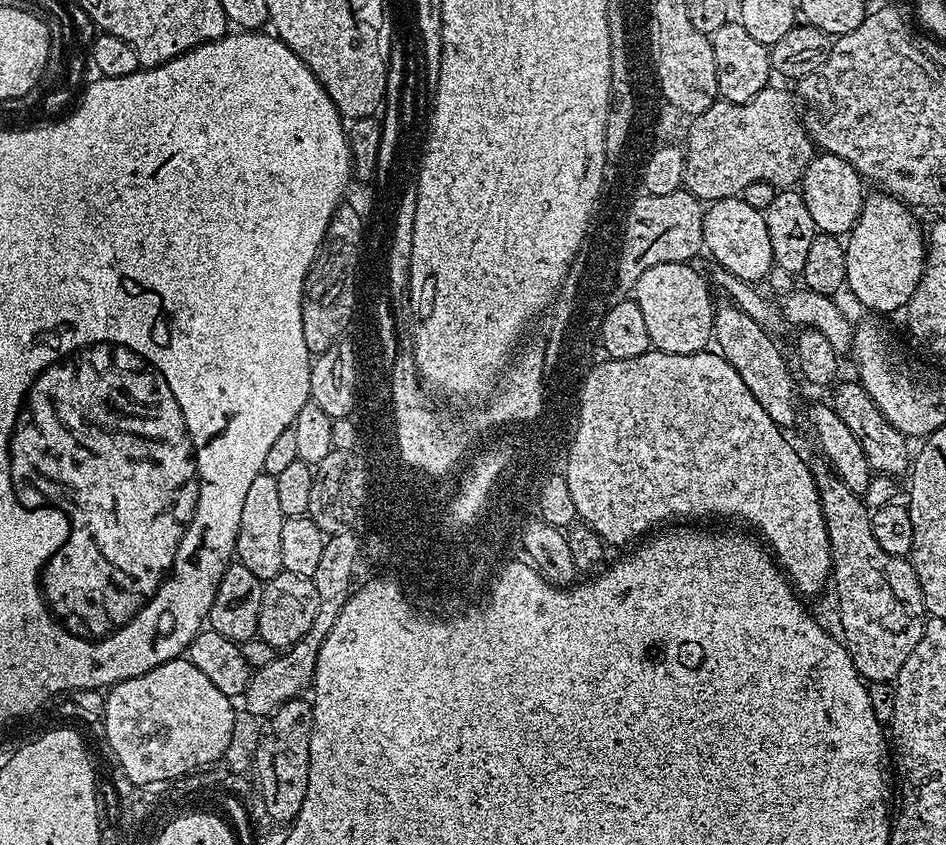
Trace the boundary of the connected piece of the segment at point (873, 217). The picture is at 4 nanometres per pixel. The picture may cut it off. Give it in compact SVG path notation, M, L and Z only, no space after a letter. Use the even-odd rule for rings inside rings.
M879 190L873 193L865 195L856 224L846 236L846 288L872 312L901 311L907 309L924 273L926 232L920 229L917 213L907 204Z

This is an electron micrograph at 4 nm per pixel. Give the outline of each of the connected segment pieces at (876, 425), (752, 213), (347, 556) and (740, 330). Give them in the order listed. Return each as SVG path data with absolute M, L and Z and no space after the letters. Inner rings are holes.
M855 379L839 384L837 383L831 389L833 392L830 407L834 410L834 414L838 414L838 418L842 418L842 422L846 422L854 438L858 438L858 446L862 446L862 454L866 454L868 465L872 467L873 473L893 478L900 478L903 472L905 475L910 468L909 437L902 435L894 426L890 426L890 422L878 410L874 400L866 394L866 390Z
M740 196L711 201L704 209L702 234L707 255L730 274L749 282L759 282L771 273L774 265L764 213L754 210L754 206L749 206Z
M355 531L331 533L325 539L322 546L322 559L318 562L314 574L311 576L314 582L314 590L318 590L318 614L314 617L314 626L294 647L281 651L270 666L262 666L251 673L248 684L242 695L242 702L248 707L252 716L267 718L272 715L278 706L286 702L303 697L304 691L309 691L310 685L316 678L316 663L318 662L318 650L322 650L322 642L326 642L326 634L330 634L330 626L338 618L338 614L346 606L348 597L354 591L352 575L356 572L356 564L352 559L356 556Z
M734 303L726 304L725 308L717 307L712 317L715 347L720 355L726 358L726 362L730 362L730 366L734 366L734 370L738 370L738 374L742 374L742 382L746 382L750 394L754 394L754 398L758 398L762 410L766 410L766 414L770 414L770 418L774 418L776 424L789 426L788 424L792 424L796 420L796 384L792 381L792 374L784 362L784 356L780 353L779 346L775 344L777 341Z

